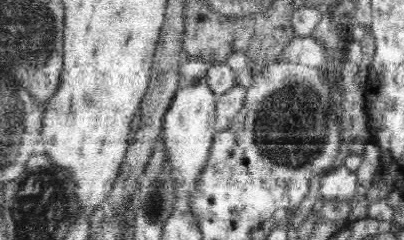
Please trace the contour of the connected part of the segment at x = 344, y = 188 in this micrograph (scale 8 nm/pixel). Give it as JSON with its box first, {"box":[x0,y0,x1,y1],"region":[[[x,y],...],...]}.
{"box":[319,165,358,205],"region":[[[344,165],[338,169],[330,169],[329,173],[319,181],[319,194],[324,200],[339,199],[355,205],[358,179],[355,172],[350,171]]]}

